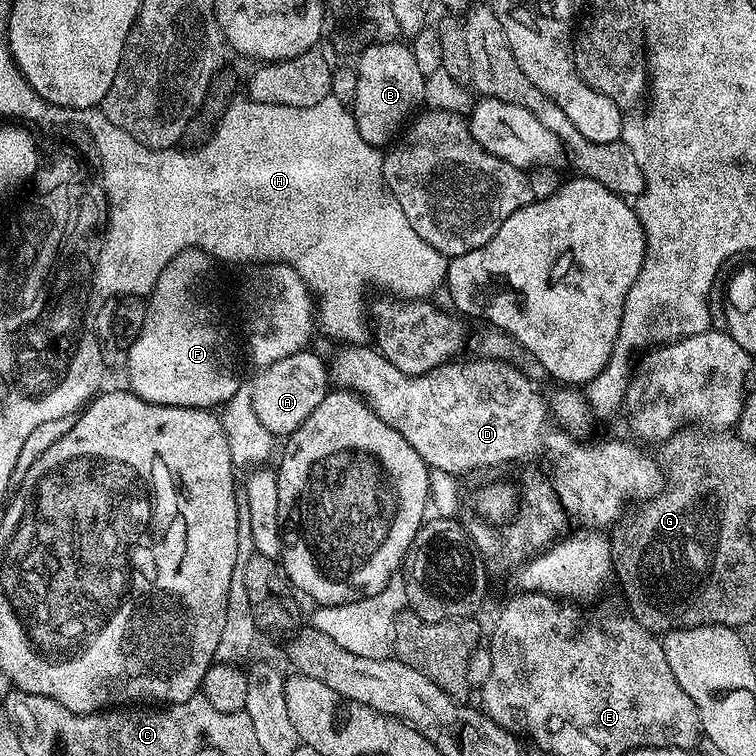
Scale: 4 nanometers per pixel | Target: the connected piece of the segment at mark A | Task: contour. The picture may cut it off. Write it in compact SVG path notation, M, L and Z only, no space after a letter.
M312 350L290 354L270 366L259 369L255 374L257 376L250 381L254 411L258 413L258 419L261 420L262 426L266 426L266 430L270 430L270 434L274 438L291 436L294 430L298 430L298 426L302 426L302 422L306 422L306 418L310 418L310 414L314 414L314 409L318 407L318 402L322 402L322 398L328 395L330 391L329 365L325 361L323 364L312 353Z

